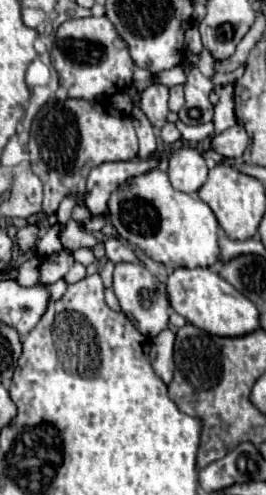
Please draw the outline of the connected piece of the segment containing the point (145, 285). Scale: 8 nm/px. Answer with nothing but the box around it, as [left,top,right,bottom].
[113,263,169,339]

